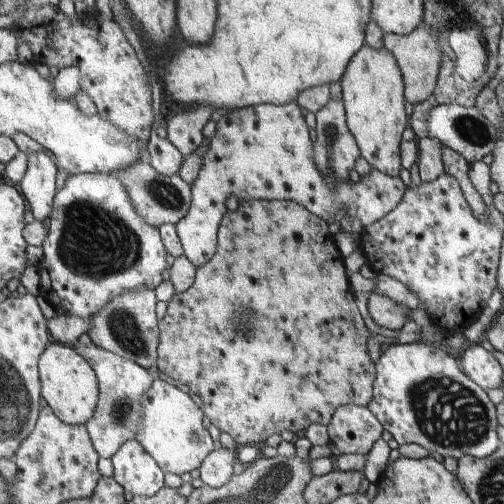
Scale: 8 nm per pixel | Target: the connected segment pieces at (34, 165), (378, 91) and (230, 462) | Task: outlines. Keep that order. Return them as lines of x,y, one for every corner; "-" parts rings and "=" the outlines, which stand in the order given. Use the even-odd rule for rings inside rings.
44,151
27,154
27,158
28,168
20,182
21,191
35,220
47,222
56,201
58,166
=
365,44
349,64
343,78
342,93
348,128
356,137
362,157
371,169
397,177
401,132
407,126
406,104
403,104
404,84
396,61
383,49
372,50
=
221,447
211,452
200,469
200,477
204,485
220,488
228,484
235,475
233,466
238,461
237,448
233,451

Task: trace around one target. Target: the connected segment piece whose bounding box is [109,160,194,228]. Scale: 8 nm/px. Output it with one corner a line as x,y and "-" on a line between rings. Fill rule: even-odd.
144,160
143,163
136,163
128,170
109,174
117,175
128,186
128,192
136,204
138,213
143,215
151,225
160,228
163,224
170,223
176,226
192,210
194,200
192,186
187,184
179,173
171,177
158,174
154,167

